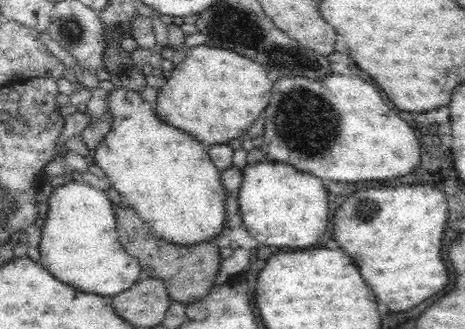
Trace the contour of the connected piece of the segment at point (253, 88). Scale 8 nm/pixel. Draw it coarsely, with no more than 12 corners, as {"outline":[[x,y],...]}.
{"outline":[[205,43],[163,80],[156,115],[208,147],[270,102],[260,63]]}

